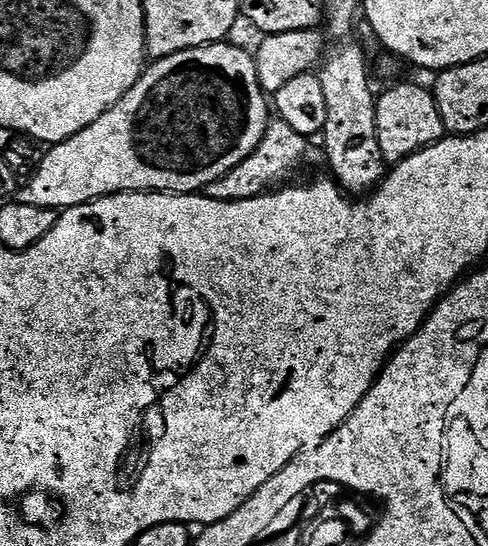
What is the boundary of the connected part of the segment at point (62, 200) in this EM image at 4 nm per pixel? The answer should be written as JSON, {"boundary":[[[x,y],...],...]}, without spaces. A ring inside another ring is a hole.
{"boundary":[[[232,42],[219,44],[207,44],[201,48],[182,50],[178,54],[163,56],[162,59],[149,63],[140,73],[138,82],[123,96],[110,110],[106,110],[90,126],[86,126],[78,134],[71,136],[69,140],[63,140],[60,144],[51,145],[48,152],[40,160],[36,173],[28,185],[21,187],[18,192],[19,203],[33,204],[34,206],[46,206],[63,210],[73,208],[79,204],[89,204],[103,196],[112,196],[116,192],[170,192],[173,194],[196,194],[215,180],[222,179],[228,172],[234,170],[252,151],[262,142],[263,134],[267,130],[270,121],[270,100],[262,90],[258,82],[258,70],[253,53],[244,48],[235,48]]]}

